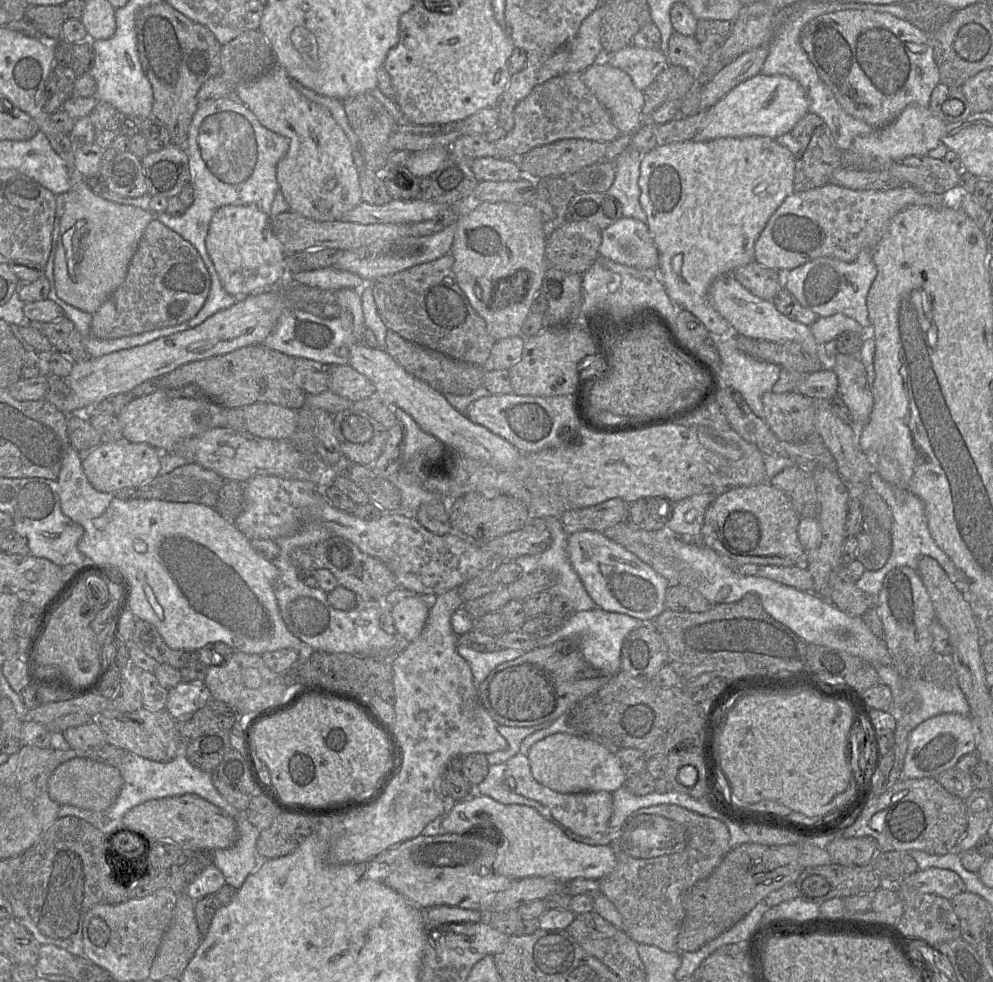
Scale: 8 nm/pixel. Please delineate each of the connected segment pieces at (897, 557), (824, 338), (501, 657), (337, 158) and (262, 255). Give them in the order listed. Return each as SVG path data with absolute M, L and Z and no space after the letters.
M877 471L871 473L869 485L883 498L892 511L893 523L890 529L892 551L886 564L881 569L877 571L865 570L861 578L856 582L856 586L871 597L877 597L882 589L884 578L891 570L901 566L917 570L919 559L923 556L930 556L940 564L949 579L961 591L966 600L972 604L967 579L930 535L923 502L907 488L894 486L886 482Z
M841 313L819 317L810 328L816 341L820 344L834 340L845 331L855 332L862 338L866 335L866 329L860 323Z
M457 644L457 653L469 664L477 684L482 682L496 666L513 660L524 652L526 651L511 648L480 652L463 644Z
M276 63L260 78L233 86L233 95L253 112L264 127L289 139L289 149L277 164L276 177L290 211L315 221L340 221L346 212L362 202L359 172L352 156L353 147L330 111L304 97L292 82L286 70Z
M254 204L218 208L210 221L205 244L223 288L234 297L275 287L287 275L284 250L273 233L271 217Z

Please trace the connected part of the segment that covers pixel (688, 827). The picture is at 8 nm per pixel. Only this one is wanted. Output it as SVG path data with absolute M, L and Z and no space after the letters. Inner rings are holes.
M674 804L641 808L628 816L611 843L617 864L599 880L600 891L622 916L622 930L637 944L678 952L677 936L685 917L684 898L697 882L707 878L730 849L731 833L720 820L703 816Z

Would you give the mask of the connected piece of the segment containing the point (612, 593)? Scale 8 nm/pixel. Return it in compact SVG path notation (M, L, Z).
M581 530L568 536L569 561L598 608L651 622L665 609L668 581L603 532Z

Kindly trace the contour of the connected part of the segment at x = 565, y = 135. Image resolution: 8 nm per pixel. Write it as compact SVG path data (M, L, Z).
M564 73L536 86L516 105L513 114L514 127L504 137L489 142L481 134L462 135L450 145L450 156L518 160L535 147L559 140L587 139L609 143L621 134L609 111L585 85L581 74Z

